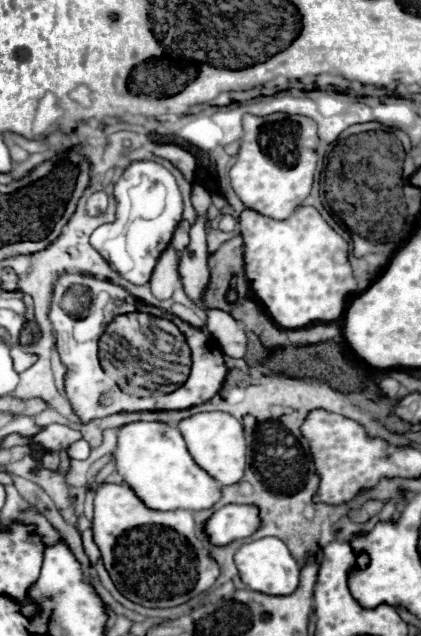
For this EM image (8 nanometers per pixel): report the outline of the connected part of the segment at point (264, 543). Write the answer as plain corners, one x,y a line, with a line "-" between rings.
260,538
250,544
244,544
236,556
234,562
238,566
242,582
256,592
262,594
274,594
274,596
286,596
292,594
298,586
298,576
300,576
300,564
292,558
290,550
286,544
278,538

